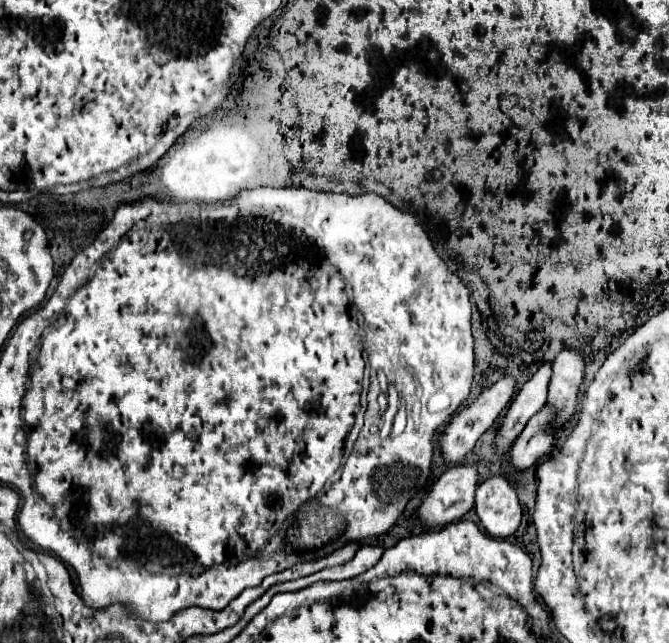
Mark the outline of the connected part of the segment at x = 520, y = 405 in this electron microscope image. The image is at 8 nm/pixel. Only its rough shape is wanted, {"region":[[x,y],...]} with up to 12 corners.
{"region":[[544,363],[512,401],[494,439],[504,455],[528,419],[546,405],[552,363]]}

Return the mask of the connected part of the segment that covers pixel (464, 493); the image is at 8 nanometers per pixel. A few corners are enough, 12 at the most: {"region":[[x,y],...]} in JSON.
{"region":[[478,463],[452,465],[416,517],[426,527],[474,507]]}

